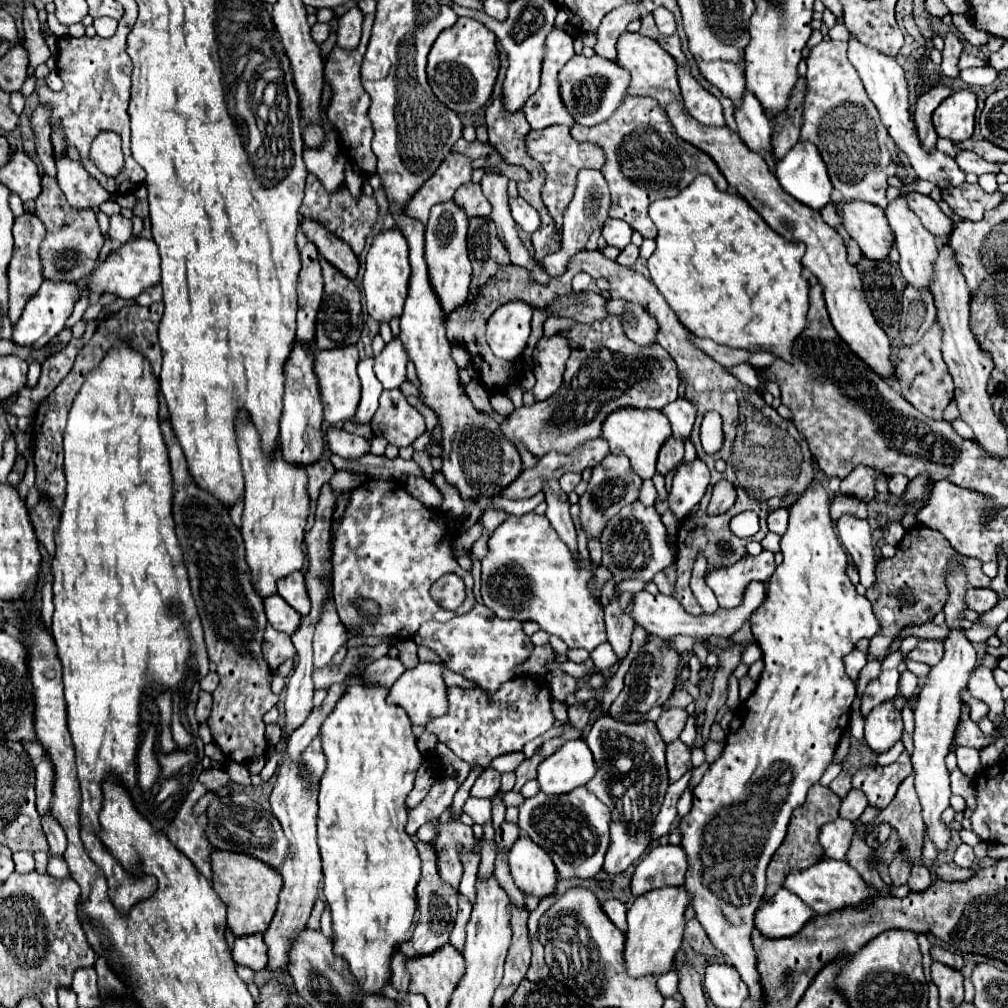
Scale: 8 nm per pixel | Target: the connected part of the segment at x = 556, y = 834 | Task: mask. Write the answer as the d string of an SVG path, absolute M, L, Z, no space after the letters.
M576 788L568 794L548 796L538 792L532 798L526 798L520 806L520 828L532 842L536 842L542 850L546 850L552 862L558 868L560 878L592 878L602 870L604 854L610 844L608 822L610 812L594 794L586 788Z

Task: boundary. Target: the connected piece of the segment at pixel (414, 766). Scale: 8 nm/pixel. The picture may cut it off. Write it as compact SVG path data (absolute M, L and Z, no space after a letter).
M360 660L354 668L354 672L344 680L344 694L340 696L338 704L334 706L334 710L326 716L322 728L320 728L320 738L322 738L322 748L324 748L324 756L326 756L326 770L320 782L320 792L318 792L318 846L320 846L320 854L322 854L322 870L324 870L324 896L326 902L332 910L332 928L334 928L334 954L342 956L348 966L350 972L356 976L356 980L362 986L362 994L380 994L382 986L388 982L388 964L390 964L390 956L394 952L394 948L400 942L406 942L408 938L412 938L412 926L414 926L414 912L416 912L416 884L420 878L420 858L418 858L418 850L414 846L414 842L410 840L410 836L404 830L406 824L406 794L412 790L414 786L414 774L422 762L422 754L416 746L416 736L412 734L412 722L408 722L408 716L404 714L404 710L400 710L400 706L390 706L386 702L386 694L388 688L386 686L378 686L378 684L368 684L364 682L362 674L366 670L364 660Z

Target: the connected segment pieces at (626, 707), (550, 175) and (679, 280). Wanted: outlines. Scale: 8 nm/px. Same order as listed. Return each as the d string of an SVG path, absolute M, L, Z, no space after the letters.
M648 636L646 646L636 654L636 658L630 664L630 670L624 676L624 688L618 694L618 698L612 702L610 716L620 722L630 722L630 724L640 722L640 718L644 718L652 706L660 706L670 698L678 666L680 666L680 654L668 648L666 640Z
M548 126L544 130L532 130L528 134L528 142L526 142L528 154L532 158L536 158L544 170L546 170L546 184L542 188L542 200L548 208L548 212L552 214L556 226L562 226L562 214L568 206L568 202L572 200L574 194L574 186L576 186L576 174L580 168L594 168L600 170L604 164L604 154L596 144L590 142L576 142L570 136L570 128L568 126Z
M708 174L698 176L678 196L674 196L674 198L662 198L662 200L652 202L652 206L650 206L650 218L652 218L652 222L658 228L658 236L656 236L656 250L648 258L646 266L650 270L650 280L660 290L660 294L668 302L668 306L676 312L678 320L694 336L698 336L698 338L712 338L714 342L720 342L720 344L726 344L726 346L734 346L734 348L748 348L748 350L762 348L762 350L770 350L776 356L780 356L780 358L784 358L784 360L790 362L792 342L806 328L806 312L808 312L808 282L802 278L802 264L800 264L800 258L804 256L804 250L806 250L804 242L786 240L780 234L776 234L760 216L756 216L756 212L748 206L748 202L744 202L734 192L722 192L722 190L718 190L716 184L712 184L712 178L708 178Z

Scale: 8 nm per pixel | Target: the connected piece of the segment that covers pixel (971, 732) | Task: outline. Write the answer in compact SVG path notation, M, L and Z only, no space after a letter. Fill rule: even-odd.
M964 702L964 710L960 714L960 726L956 728L956 742L954 742L954 746L970 746L970 748L982 750L984 746L988 746L988 744L992 744L996 740L996 734L994 734L994 738L986 738L980 732L978 724L974 724L970 720L968 712L970 712L970 706Z

